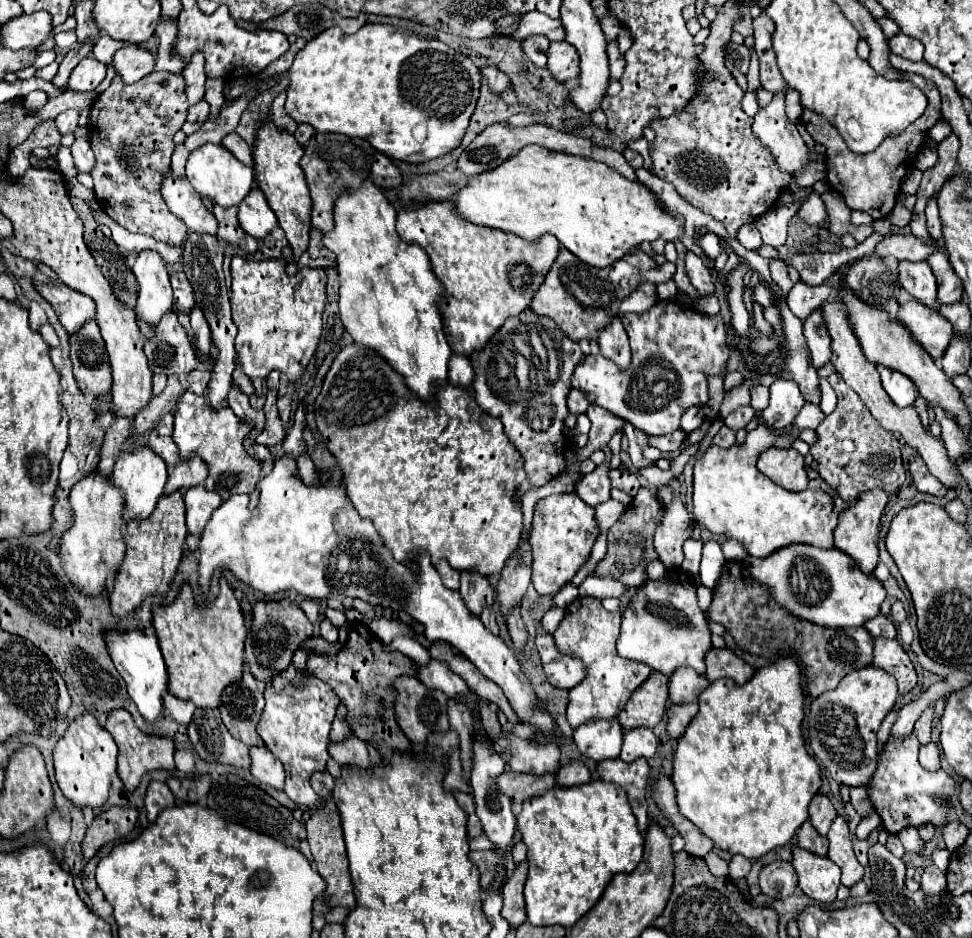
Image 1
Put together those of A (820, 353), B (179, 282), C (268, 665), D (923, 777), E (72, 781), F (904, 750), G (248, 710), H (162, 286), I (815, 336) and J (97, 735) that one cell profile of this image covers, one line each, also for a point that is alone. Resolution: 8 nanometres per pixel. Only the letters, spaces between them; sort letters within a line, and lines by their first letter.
A I
B
C
D F
E J
G
H

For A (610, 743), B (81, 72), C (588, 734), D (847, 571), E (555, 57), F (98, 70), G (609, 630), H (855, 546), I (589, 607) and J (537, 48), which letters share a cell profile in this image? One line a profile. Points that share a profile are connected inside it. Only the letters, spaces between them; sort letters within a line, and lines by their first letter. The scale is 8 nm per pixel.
A C
B F
D
E
G I
H
J

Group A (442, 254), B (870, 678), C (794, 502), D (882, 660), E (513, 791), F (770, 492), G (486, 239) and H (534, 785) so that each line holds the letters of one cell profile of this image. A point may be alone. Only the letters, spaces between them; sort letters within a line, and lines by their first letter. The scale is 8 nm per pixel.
A G
B
C F
D
E H

